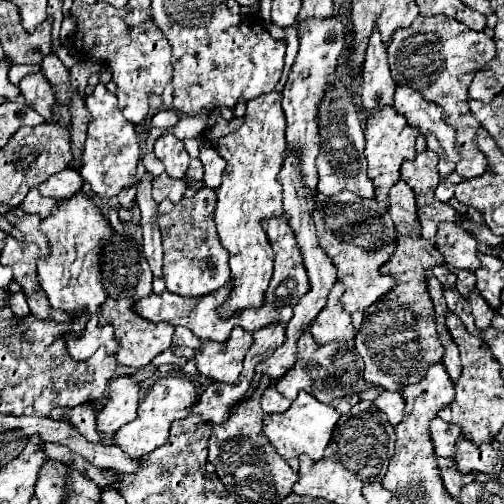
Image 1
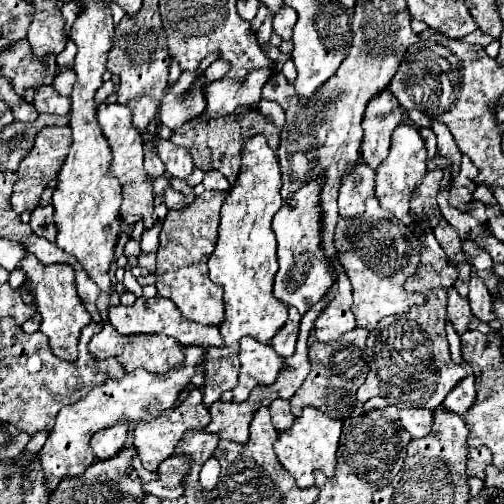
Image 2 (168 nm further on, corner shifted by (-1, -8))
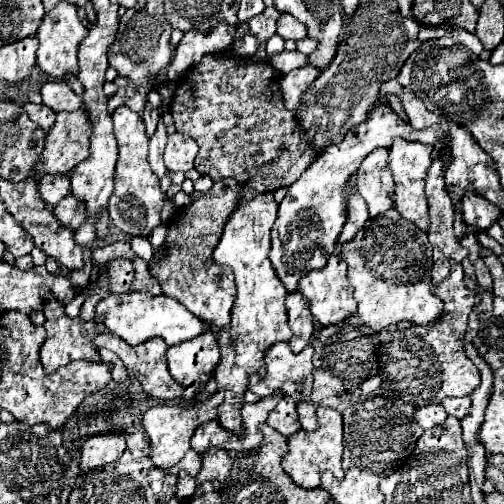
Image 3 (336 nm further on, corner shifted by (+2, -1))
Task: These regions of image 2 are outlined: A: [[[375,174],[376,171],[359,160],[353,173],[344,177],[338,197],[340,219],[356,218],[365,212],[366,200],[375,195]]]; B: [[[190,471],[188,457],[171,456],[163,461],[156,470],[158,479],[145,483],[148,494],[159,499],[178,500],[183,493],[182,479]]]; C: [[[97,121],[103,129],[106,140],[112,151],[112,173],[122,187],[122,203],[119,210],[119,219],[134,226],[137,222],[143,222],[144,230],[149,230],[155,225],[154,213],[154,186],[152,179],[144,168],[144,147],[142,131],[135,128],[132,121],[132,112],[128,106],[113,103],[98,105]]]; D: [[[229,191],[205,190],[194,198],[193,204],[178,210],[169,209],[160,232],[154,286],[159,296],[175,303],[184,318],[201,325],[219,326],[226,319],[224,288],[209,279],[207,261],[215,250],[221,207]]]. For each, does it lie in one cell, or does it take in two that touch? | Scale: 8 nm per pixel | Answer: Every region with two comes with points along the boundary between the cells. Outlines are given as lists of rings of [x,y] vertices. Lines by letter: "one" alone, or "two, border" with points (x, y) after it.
A: one
B: one
C: one
D: one

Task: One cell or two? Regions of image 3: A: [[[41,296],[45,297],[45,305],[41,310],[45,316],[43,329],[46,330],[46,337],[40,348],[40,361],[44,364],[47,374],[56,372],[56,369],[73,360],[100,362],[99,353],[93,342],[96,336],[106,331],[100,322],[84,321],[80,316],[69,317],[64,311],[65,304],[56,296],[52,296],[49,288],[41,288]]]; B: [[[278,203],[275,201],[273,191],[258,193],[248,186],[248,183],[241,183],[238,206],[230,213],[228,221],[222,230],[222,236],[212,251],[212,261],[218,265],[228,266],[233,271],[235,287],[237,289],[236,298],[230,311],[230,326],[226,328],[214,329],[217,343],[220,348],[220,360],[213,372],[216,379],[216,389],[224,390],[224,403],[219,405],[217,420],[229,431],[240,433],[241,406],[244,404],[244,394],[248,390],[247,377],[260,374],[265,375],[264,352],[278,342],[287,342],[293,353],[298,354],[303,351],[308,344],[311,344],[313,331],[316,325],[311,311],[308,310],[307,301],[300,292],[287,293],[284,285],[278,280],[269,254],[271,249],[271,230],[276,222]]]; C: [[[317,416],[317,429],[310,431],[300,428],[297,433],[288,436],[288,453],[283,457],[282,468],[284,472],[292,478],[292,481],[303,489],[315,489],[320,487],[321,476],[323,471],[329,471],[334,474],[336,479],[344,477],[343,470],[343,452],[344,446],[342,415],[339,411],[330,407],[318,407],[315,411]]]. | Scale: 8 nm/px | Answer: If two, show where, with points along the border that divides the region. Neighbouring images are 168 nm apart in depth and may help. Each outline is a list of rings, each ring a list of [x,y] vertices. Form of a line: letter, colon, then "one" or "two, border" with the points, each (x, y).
A: one
B: two, border (287, 293), (284, 305), (287, 323), (291, 331), (291, 336), (287, 342)
C: one

